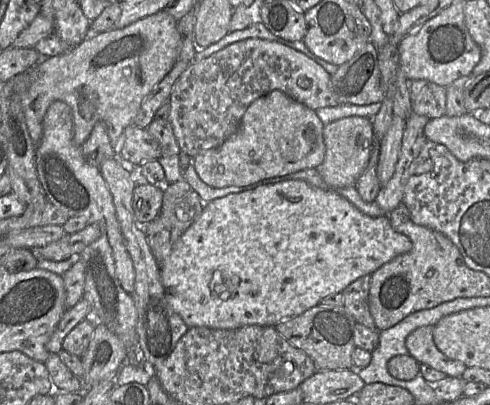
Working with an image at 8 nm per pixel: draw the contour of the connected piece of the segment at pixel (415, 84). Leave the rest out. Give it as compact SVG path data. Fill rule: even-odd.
M427 80L409 81L412 112L430 119L446 115L446 89Z

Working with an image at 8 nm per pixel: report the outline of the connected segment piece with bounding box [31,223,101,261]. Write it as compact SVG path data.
M90 223L77 233L65 235L61 239L46 246L31 248L31 250L38 260L63 261L69 259L73 254L81 254L100 235L99 226L96 223Z

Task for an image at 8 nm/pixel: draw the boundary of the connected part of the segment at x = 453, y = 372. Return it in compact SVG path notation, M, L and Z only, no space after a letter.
M422 326L407 336L405 343L409 354L420 364L427 364L449 377L461 377L467 366L461 361L448 358L437 348L433 328L434 326Z

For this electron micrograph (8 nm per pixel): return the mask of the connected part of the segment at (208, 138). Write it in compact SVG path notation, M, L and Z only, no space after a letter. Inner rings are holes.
M259 38L238 41L207 58L194 61L175 82L169 97L168 120L172 124L180 150L194 158L203 151L221 146L238 130L250 104L273 90L282 91L314 111L327 106L340 105L332 94L331 75L313 59L274 41Z

